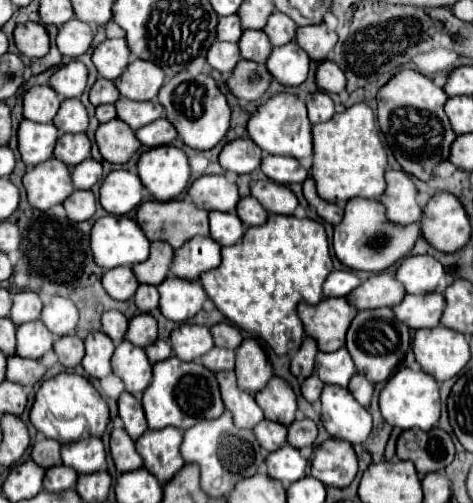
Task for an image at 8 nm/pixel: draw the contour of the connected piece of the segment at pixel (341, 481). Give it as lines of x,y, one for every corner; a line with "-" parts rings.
328,439
310,455
310,475
330,487
348,487
358,471
358,459
348,441

